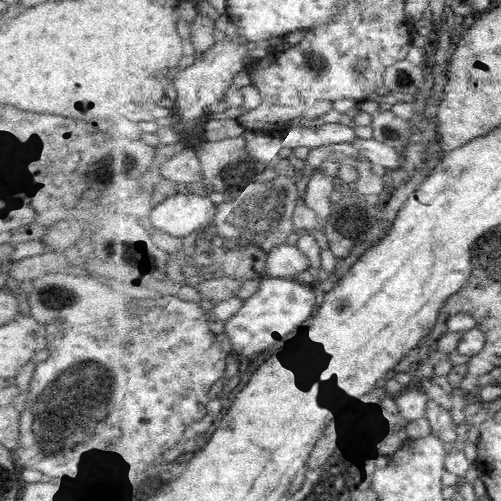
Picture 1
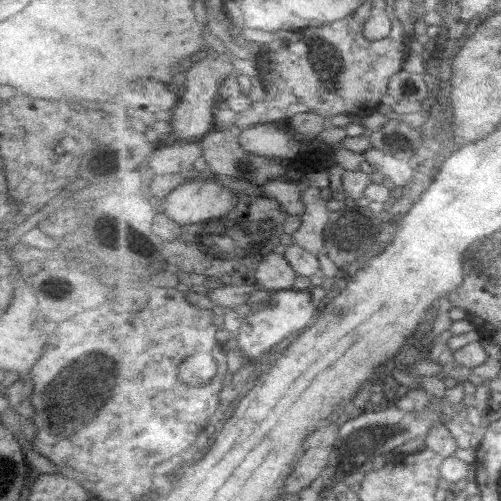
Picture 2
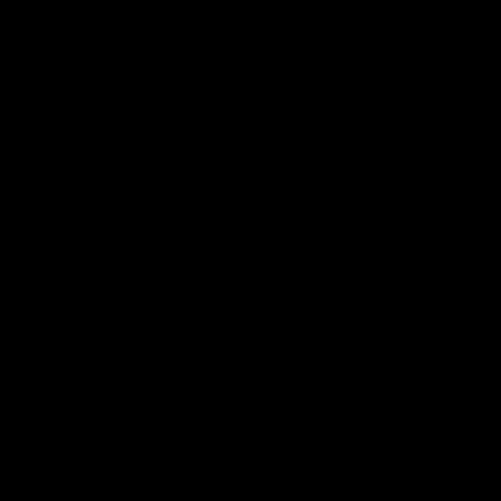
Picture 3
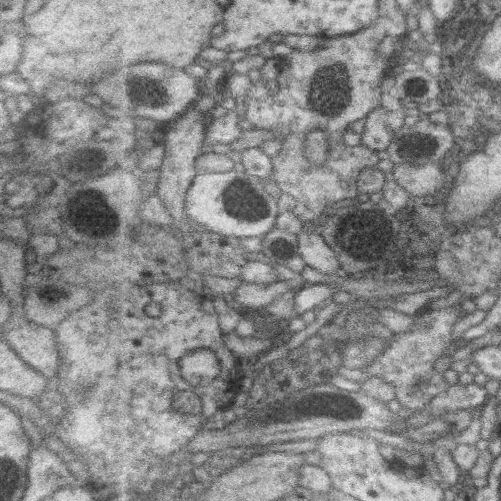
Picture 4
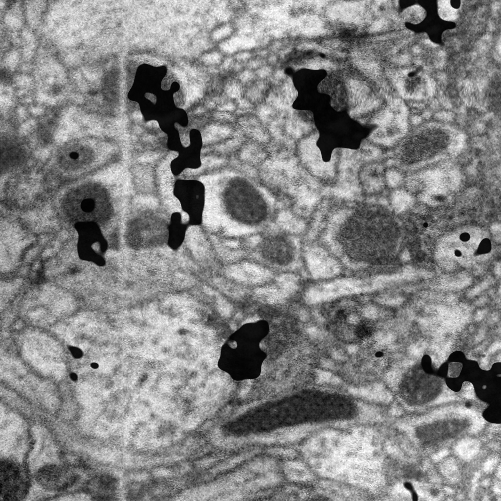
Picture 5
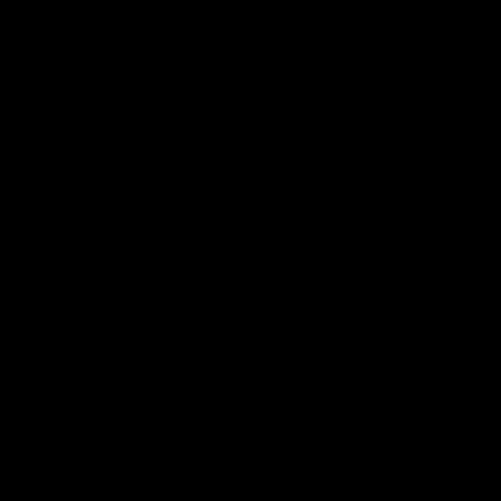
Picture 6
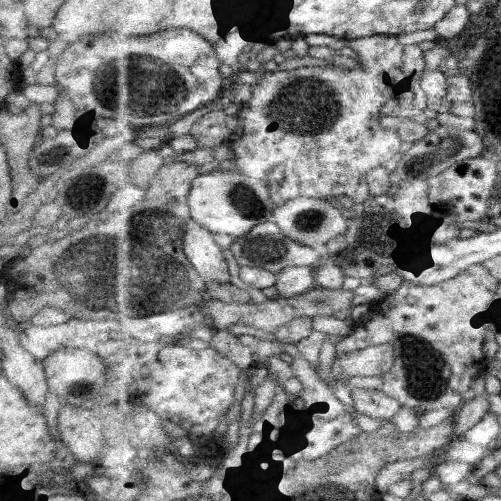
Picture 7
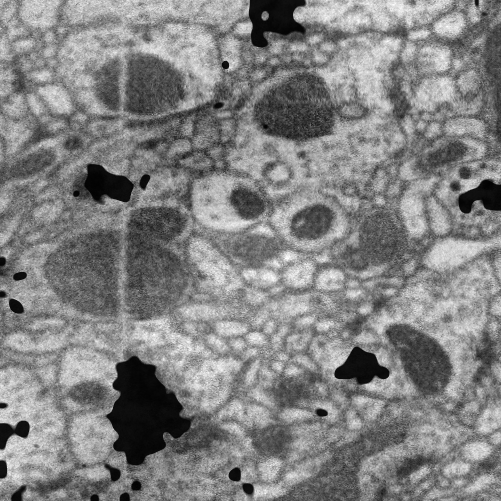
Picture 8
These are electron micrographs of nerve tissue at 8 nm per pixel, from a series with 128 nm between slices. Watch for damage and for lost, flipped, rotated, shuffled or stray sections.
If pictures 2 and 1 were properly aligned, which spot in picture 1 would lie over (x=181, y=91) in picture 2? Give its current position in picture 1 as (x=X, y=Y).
(x=177, y=100)

